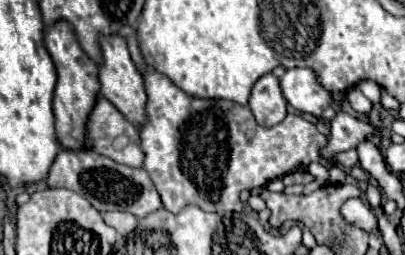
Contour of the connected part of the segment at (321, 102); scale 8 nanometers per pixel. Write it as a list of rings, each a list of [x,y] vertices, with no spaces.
[[[288,69],[280,79],[280,87],[286,101],[302,113],[320,117],[322,111],[334,103],[332,93],[320,85],[312,69]]]

